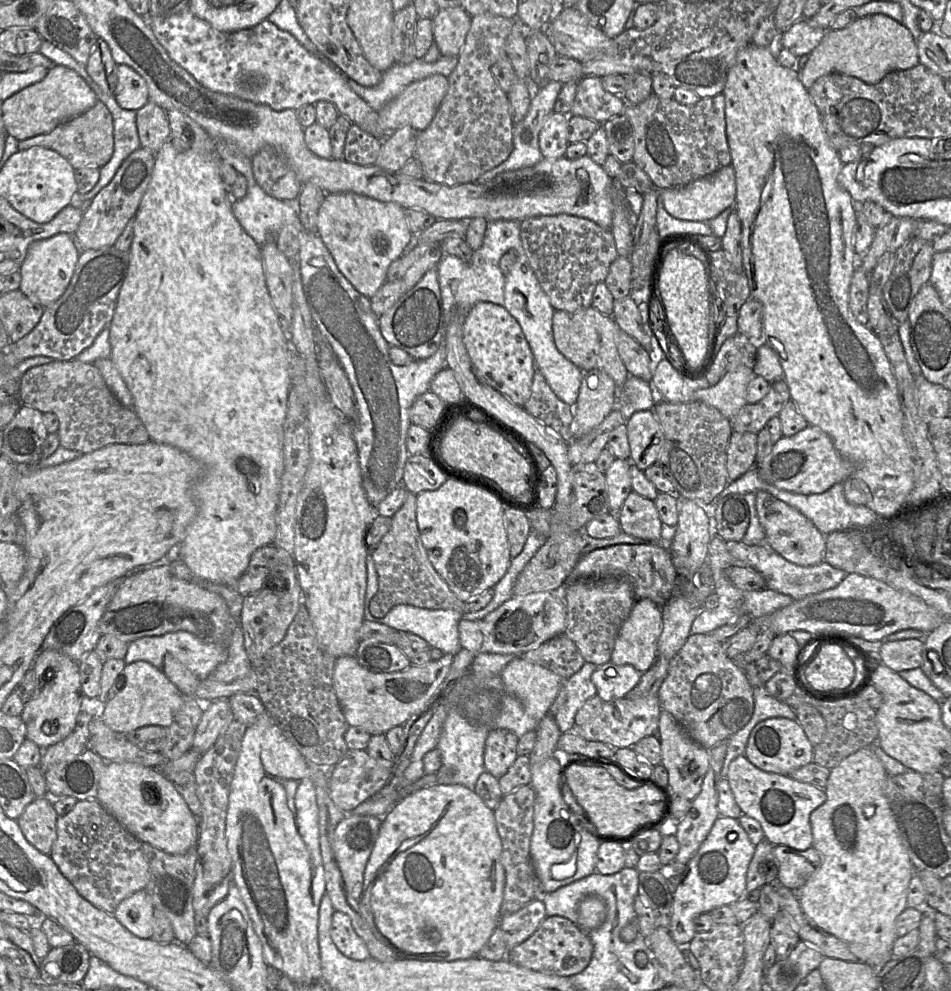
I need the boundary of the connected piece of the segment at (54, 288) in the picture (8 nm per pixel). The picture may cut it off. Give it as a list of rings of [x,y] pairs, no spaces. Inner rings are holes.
[[[58,233],[50,238],[34,241],[30,244],[19,272],[21,290],[32,302],[43,307],[57,300],[67,288],[80,255],[67,233]]]

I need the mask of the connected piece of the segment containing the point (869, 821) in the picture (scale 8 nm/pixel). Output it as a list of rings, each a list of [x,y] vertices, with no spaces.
[[[868,746],[849,755],[840,762],[839,765],[831,769],[825,793],[826,801],[816,808],[810,815],[810,824],[813,835],[813,848],[820,856],[820,865],[812,874],[807,882],[797,891],[797,897],[800,901],[804,913],[813,920],[816,925],[824,932],[831,934],[849,944],[851,951],[857,956],[859,961],[878,969],[888,962],[892,957],[892,949],[896,941],[895,922],[898,915],[907,908],[908,886],[911,878],[915,874],[915,868],[905,847],[903,838],[900,834],[898,824],[891,810],[887,797],[887,779],[888,773],[875,755],[872,746]]]

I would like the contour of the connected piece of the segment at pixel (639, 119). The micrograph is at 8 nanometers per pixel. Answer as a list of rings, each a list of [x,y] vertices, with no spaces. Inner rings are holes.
[[[652,93],[639,104],[627,104],[623,113],[634,129],[635,151],[633,161],[649,176],[658,191],[679,188],[731,165],[727,141],[725,98],[723,94],[702,98],[694,106],[678,103],[674,98],[664,100]]]

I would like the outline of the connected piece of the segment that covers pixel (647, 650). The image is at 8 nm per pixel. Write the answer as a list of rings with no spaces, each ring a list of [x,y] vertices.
[[[638,599],[618,632],[610,662],[631,665],[641,673],[648,671],[657,660],[657,645],[662,629],[661,607],[650,599]]]

